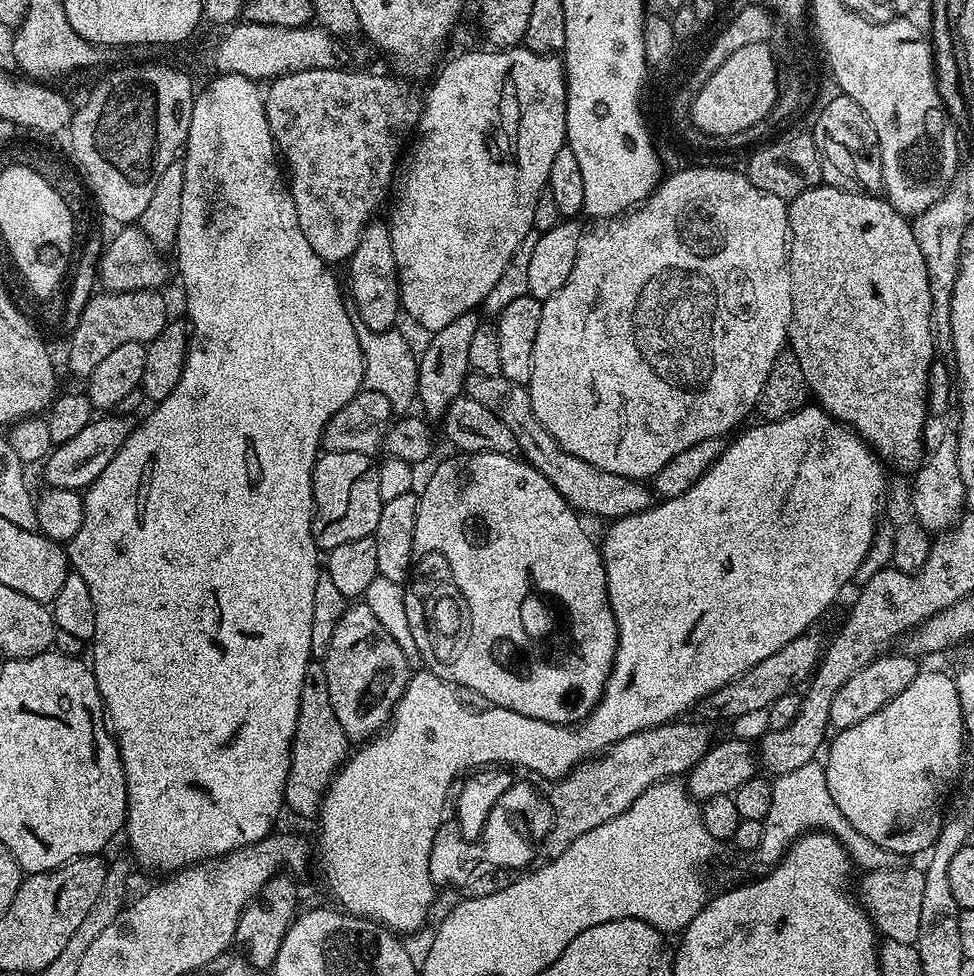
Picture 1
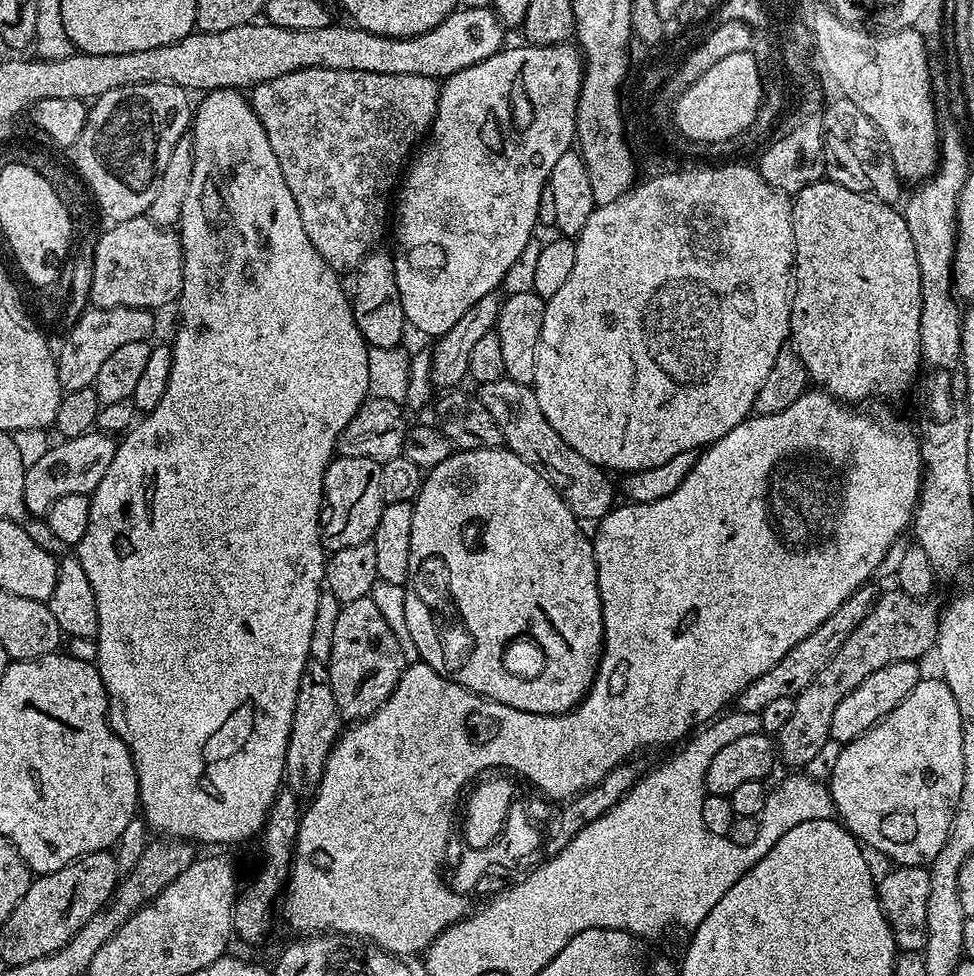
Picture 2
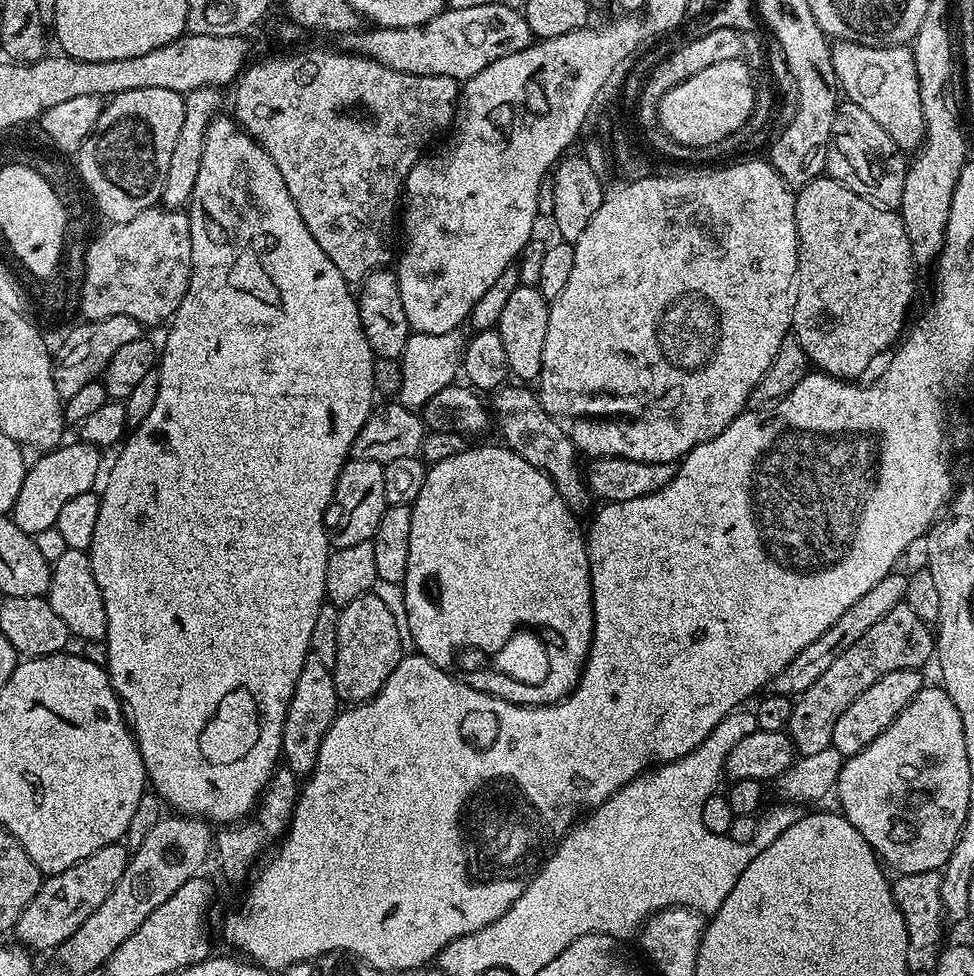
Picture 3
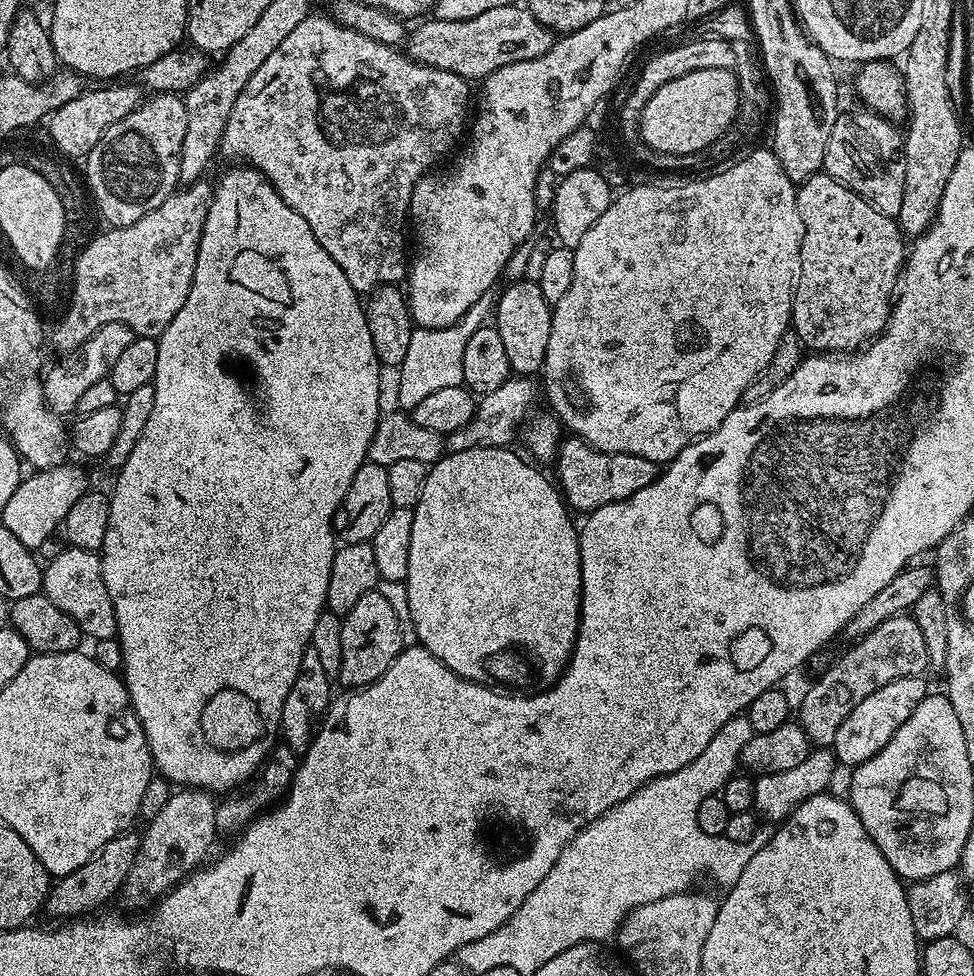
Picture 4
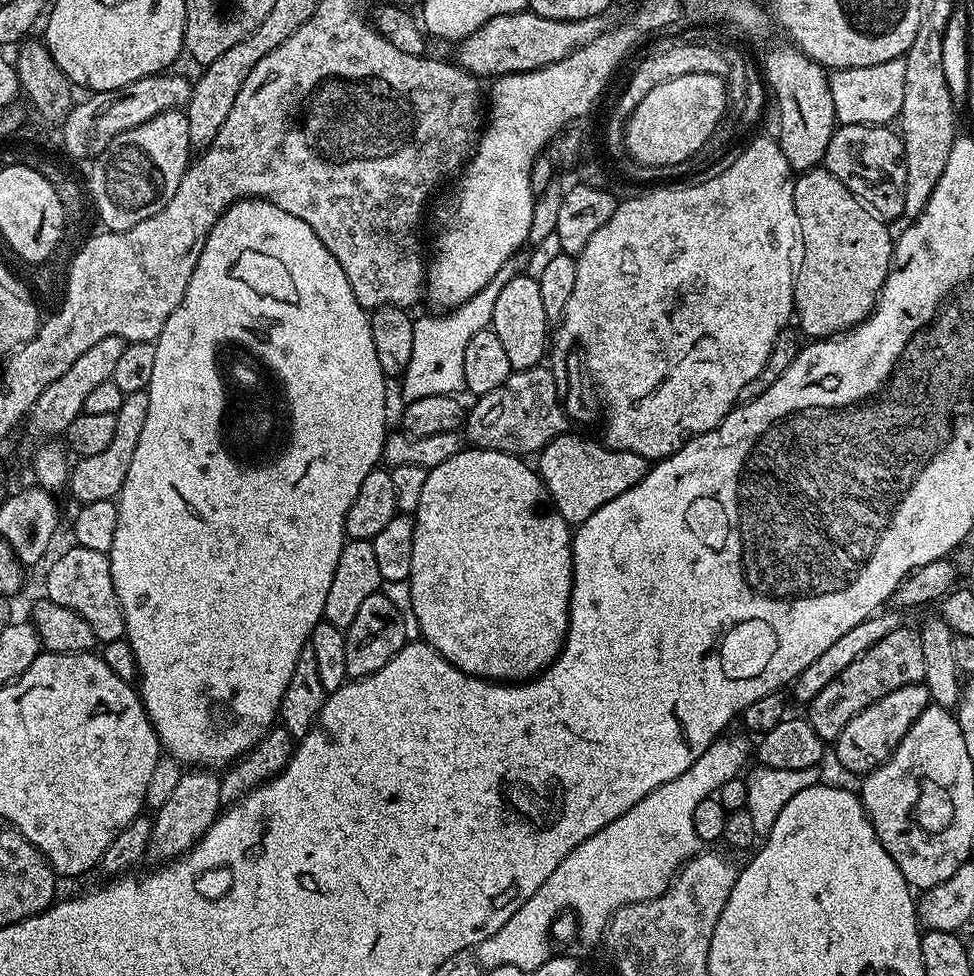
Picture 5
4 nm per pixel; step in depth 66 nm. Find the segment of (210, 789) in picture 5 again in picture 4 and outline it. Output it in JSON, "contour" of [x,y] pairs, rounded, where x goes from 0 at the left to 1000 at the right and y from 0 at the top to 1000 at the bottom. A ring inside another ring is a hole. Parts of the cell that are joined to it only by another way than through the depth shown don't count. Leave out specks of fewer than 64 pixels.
{"contour":[[[186,806],[178,810],[177,817],[166,826],[162,834],[158,834],[156,840],[151,841],[149,852],[144,857],[142,875],[138,879],[138,887],[133,887],[133,895],[129,895],[125,919],[136,930],[148,930],[159,927],[165,918],[177,913],[182,906],[186,906],[190,900],[196,898],[202,889],[206,888],[215,880],[214,872],[218,869],[218,860],[223,860],[222,850],[222,826],[223,821],[219,813],[209,810],[208,807]]]}

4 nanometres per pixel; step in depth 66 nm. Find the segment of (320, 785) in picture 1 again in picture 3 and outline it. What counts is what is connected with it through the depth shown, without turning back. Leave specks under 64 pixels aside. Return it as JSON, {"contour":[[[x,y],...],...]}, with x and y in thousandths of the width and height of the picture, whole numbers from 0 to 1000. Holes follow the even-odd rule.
{"contour":[[[316,671],[310,678],[310,691],[306,691],[306,699],[302,699],[302,711],[298,715],[298,723],[294,727],[294,740],[290,748],[290,779],[295,787],[309,797],[319,795],[326,781],[326,768],[331,764],[331,756],[335,756],[335,748],[343,740],[351,718],[345,713],[341,686],[331,682],[326,674]]]}

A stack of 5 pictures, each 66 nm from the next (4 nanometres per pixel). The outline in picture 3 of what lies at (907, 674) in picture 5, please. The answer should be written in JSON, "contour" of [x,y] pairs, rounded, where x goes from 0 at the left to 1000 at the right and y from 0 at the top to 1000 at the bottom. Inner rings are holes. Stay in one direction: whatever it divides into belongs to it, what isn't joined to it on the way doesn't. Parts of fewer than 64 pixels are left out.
{"contour":[[[925,617],[910,629],[908,633],[897,637],[873,666],[860,670],[860,674],[848,688],[844,690],[844,695],[836,699],[824,709],[822,713],[816,714],[811,740],[808,744],[808,751],[813,758],[816,769],[821,775],[830,775],[843,770],[854,765],[856,756],[856,740],[869,728],[869,723],[885,711],[906,691],[914,691],[914,686],[934,686],[935,684],[945,686],[950,682],[952,676],[956,677],[959,672],[959,648],[938,625],[934,625],[932,620]]]}

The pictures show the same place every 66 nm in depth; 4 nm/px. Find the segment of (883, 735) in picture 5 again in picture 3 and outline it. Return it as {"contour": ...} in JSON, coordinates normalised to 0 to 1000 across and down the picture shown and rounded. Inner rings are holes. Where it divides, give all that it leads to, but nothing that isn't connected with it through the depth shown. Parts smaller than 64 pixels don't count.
{"contour":[[[938,684],[914,686],[914,691],[906,691],[906,695],[901,695],[897,703],[885,707],[885,711],[881,711],[881,715],[877,715],[873,723],[869,723],[869,728],[861,734],[860,740],[856,740],[854,765],[870,777],[893,764],[893,760],[897,760],[897,756],[901,756],[901,752],[906,752],[906,748],[910,748],[910,744],[914,744],[914,740],[918,740],[918,736],[922,736],[922,732],[926,732],[926,727],[930,727],[934,718],[949,706],[949,691]]]}

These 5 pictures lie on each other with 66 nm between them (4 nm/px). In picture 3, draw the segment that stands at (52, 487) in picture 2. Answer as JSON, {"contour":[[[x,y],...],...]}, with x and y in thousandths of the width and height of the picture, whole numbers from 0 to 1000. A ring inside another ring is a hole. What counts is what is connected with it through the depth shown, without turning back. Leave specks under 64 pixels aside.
{"contour":[[[63,454],[38,466],[41,468],[28,476],[23,500],[10,526],[18,543],[23,543],[28,549],[37,550],[41,544],[51,544],[56,541],[60,526],[64,523],[64,518],[68,518],[68,514],[72,514],[72,510],[80,510],[80,506],[88,506],[100,499],[105,488],[105,480],[103,484],[104,460],[98,459],[95,455],[77,454]]]}

